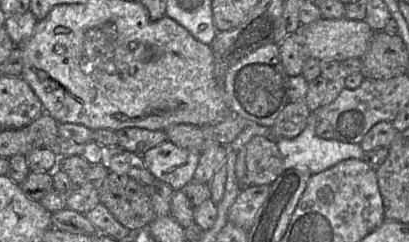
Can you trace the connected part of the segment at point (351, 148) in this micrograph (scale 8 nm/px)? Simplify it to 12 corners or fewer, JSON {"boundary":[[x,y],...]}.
{"boundary":[[317,116],[292,139],[279,138],[283,171],[312,174],[347,159],[363,160],[360,144],[323,139]]}

